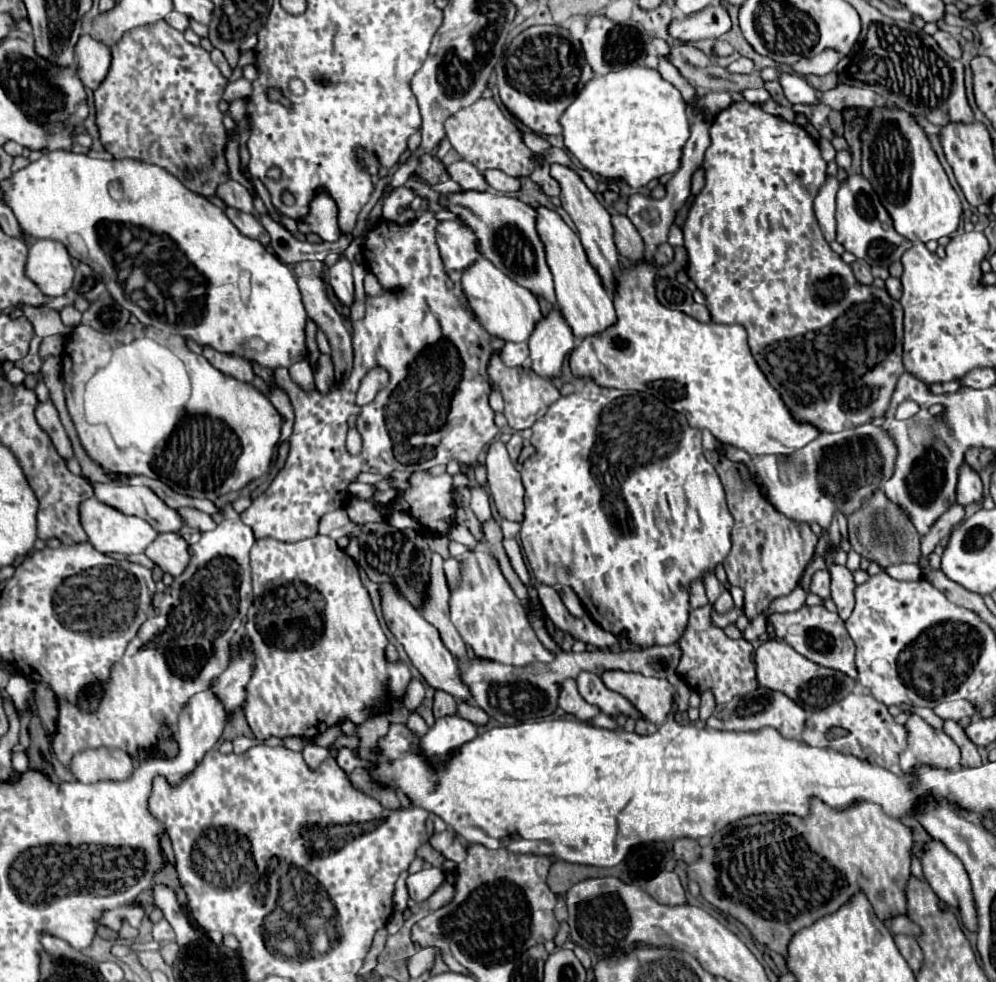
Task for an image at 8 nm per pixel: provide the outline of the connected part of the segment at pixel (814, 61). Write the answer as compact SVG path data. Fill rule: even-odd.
M824 50L822 54L814 56L814 58L802 58L800 62L796 62L792 66L792 70L800 76L806 76L806 74L830 74L836 70L836 64L840 62L842 54L838 54L836 50Z

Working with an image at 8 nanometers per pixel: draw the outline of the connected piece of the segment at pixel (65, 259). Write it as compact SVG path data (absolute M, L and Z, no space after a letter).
M34 240L30 244L24 272L50 298L66 294L74 278L66 248L54 240Z

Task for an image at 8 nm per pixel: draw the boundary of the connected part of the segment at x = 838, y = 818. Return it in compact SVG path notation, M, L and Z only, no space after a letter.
M814 798L806 818L792 814L754 814L724 826L702 846L700 858L688 864L686 874L696 880L704 900L742 922L760 944L786 956L788 942L798 930L836 912L858 888L866 892L880 920L906 914L904 888L910 876L910 848L910 828L898 818L890 818L878 804L854 802L846 810L830 810L830 806Z

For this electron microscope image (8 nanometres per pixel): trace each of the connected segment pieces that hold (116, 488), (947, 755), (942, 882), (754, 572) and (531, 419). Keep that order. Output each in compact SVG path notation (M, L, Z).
M92 482L94 496L122 514L138 516L158 532L178 532L182 518L168 508L148 486L132 486L126 482Z
M910 716L908 728L908 748L900 754L900 768L910 774L914 766L942 766L956 770L960 762L960 750L942 730L934 730L920 716Z
M928 840L924 842L922 846L922 872L924 872L924 878L928 880L928 884L932 886L932 890L952 908L956 906L958 914L960 914L960 920L962 924L968 928L968 930L976 930L976 922L978 922L978 916L976 916L976 908L974 908L974 896L972 896L972 886L970 886L970 878L966 874L966 868L964 864L960 862L960 858L956 854L950 854L950 850L946 850L946 846L942 846L942 842L938 840Z
M706 450L704 456L720 476L726 490L730 514L734 516L732 548L730 554L724 558L722 566L728 574L728 582L744 590L744 612L752 620L762 614L772 600L786 596L794 590L798 578L802 576L814 554L818 536L810 530L808 524L794 522L774 510L768 498L760 492L760 486L748 472L746 464L732 462L718 450Z
M494 356L490 360L490 366L488 366L488 374L490 374L490 380L494 382L494 386L502 392L504 396L504 416L508 420L508 426L512 430L526 430L526 428L532 428L532 424L542 418L548 410L550 404L554 404L562 394L560 390L548 380L548 378L542 378L538 374L534 374L534 370L530 366L516 366L516 368L508 368L502 364L502 360L498 356Z

